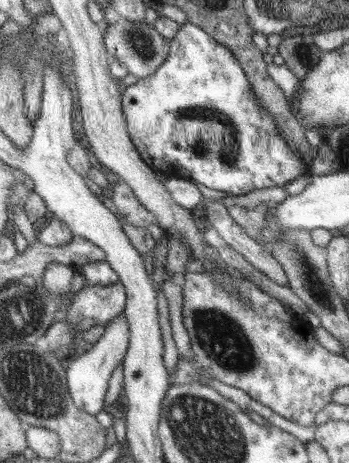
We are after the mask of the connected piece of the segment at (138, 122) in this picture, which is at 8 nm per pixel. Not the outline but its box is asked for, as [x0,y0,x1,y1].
[122,21,306,197]

